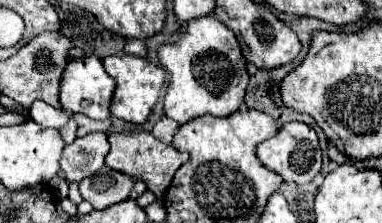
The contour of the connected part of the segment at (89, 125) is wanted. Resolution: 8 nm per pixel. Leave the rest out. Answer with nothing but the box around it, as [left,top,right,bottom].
[73,115,111,137]

